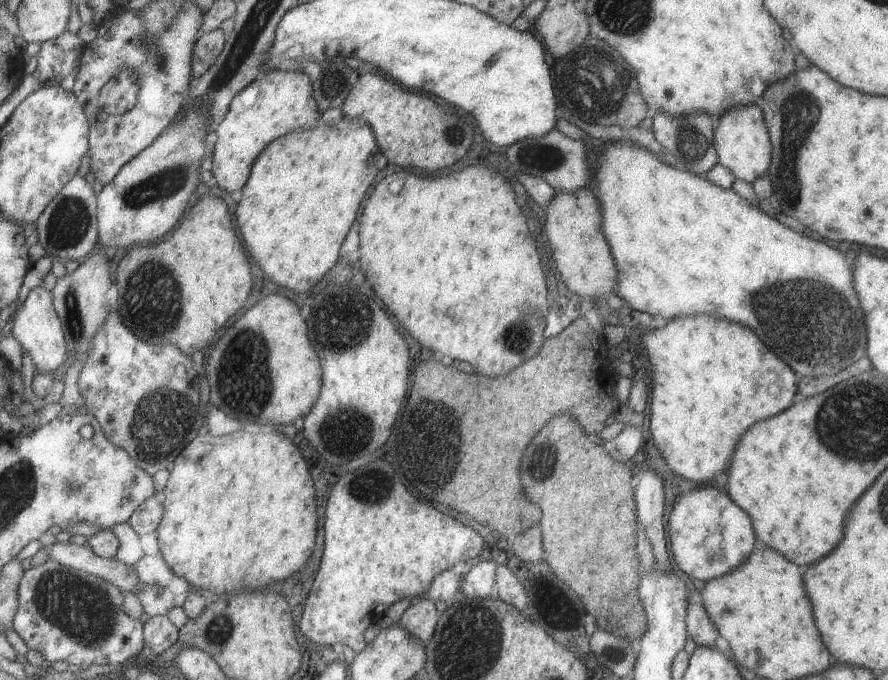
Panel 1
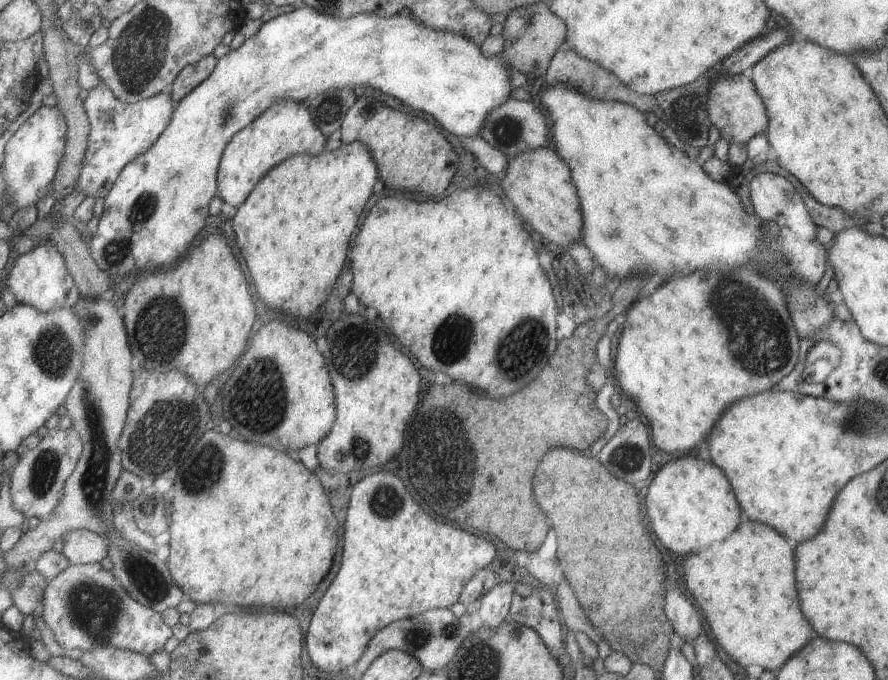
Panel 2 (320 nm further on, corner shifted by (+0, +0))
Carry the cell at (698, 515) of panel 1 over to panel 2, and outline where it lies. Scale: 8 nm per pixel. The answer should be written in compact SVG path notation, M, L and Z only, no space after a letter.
M681 456L655 472L648 485L643 514L663 544L663 550L678 559L729 536L739 524L739 512L731 484L716 464L699 456Z

